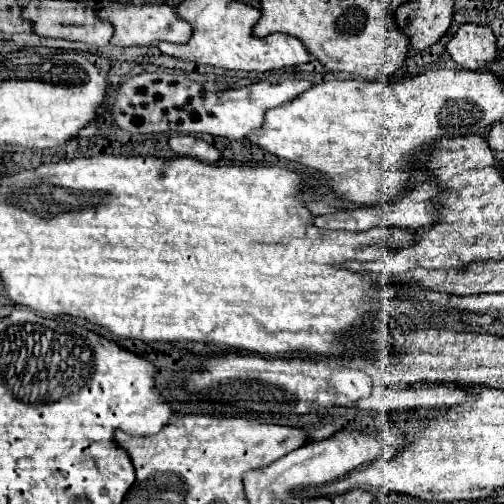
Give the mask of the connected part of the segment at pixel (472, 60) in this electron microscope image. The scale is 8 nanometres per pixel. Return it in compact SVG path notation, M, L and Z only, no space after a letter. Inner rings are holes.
M462 24L446 46L452 60L462 68L482 70L486 62L494 60L498 54L496 38L488 24Z

